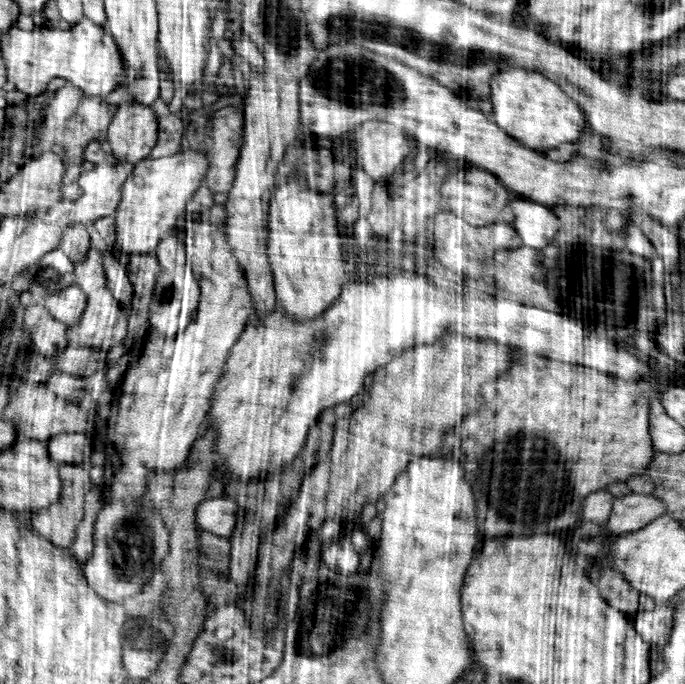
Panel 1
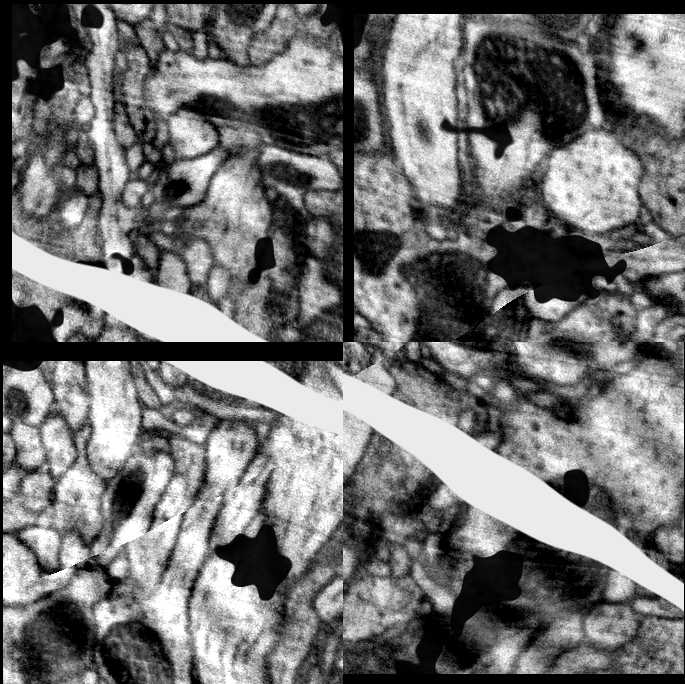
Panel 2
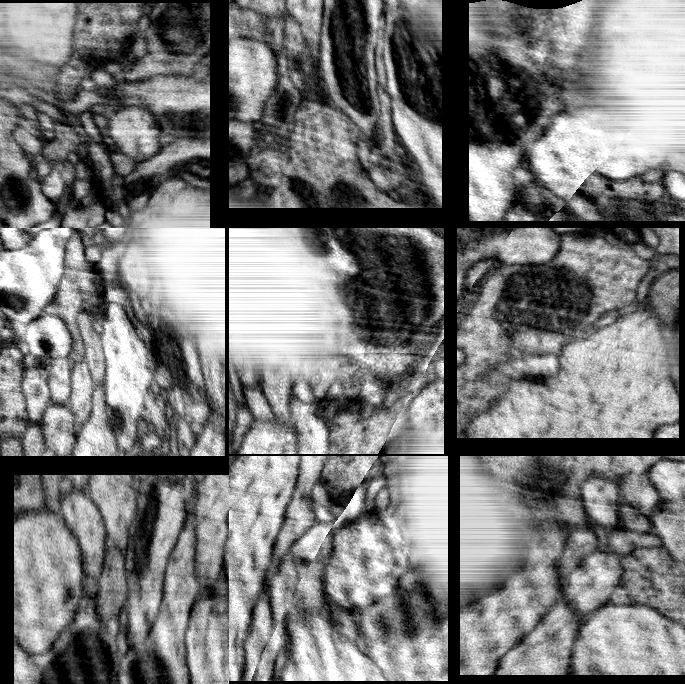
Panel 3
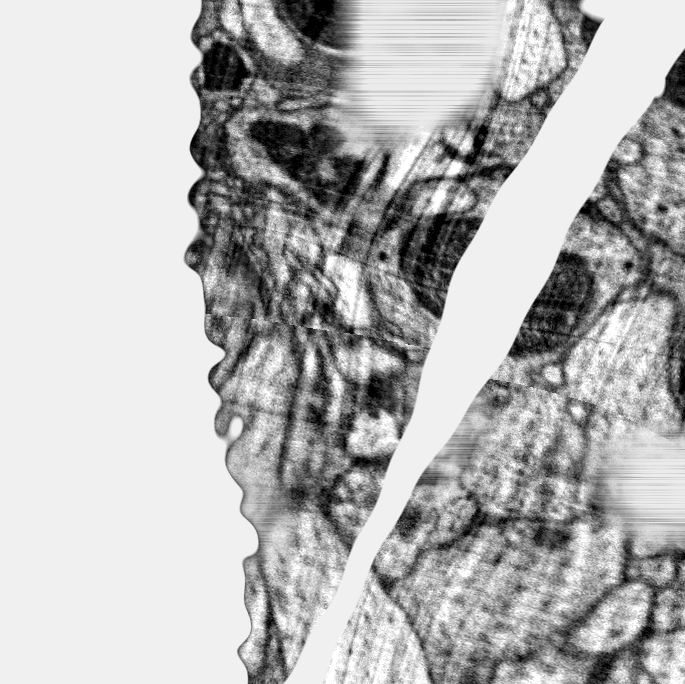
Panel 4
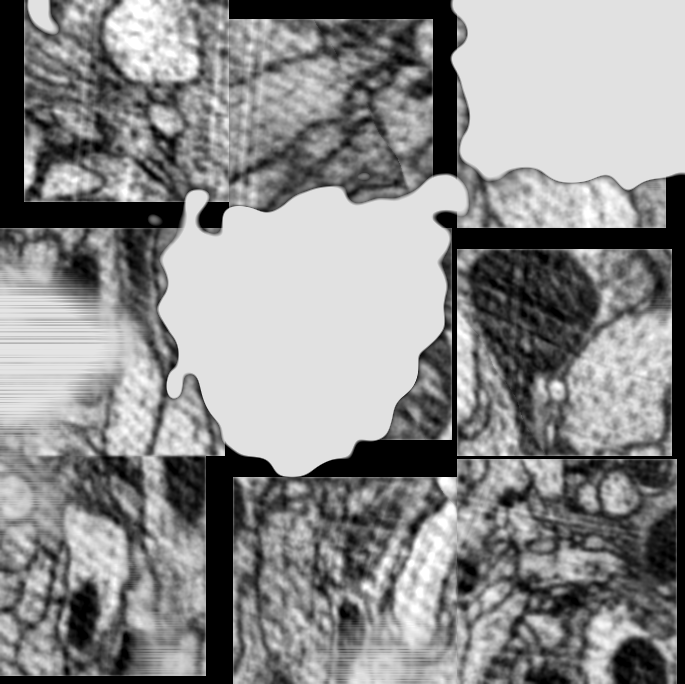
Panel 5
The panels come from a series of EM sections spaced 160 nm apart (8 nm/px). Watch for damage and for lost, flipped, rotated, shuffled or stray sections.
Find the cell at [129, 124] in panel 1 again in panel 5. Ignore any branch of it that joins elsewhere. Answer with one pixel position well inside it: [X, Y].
[619, 498]

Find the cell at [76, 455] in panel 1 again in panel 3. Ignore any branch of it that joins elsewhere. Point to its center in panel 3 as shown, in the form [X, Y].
[89, 525]

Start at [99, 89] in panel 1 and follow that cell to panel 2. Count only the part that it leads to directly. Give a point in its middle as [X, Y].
[310, 100]

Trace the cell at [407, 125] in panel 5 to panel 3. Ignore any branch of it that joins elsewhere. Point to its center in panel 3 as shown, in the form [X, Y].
[684, 527]

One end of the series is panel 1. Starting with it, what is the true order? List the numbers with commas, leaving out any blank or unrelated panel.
1, 2, 3, 4, 5

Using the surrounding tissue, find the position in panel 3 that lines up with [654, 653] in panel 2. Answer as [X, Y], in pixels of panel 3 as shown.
[656, 584]

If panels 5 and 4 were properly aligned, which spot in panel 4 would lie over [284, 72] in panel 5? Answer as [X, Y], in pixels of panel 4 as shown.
[588, 508]

